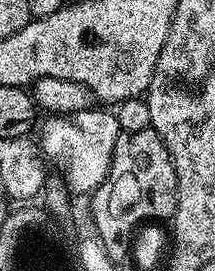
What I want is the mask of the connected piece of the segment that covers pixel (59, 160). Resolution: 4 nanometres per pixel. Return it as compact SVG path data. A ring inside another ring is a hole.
M91 107L75 113L50 115L45 120L42 134L36 137L36 145L42 157L51 166L54 164L56 168L62 169L61 180L71 194L93 194L110 174L112 151L120 132L113 112L106 107Z

